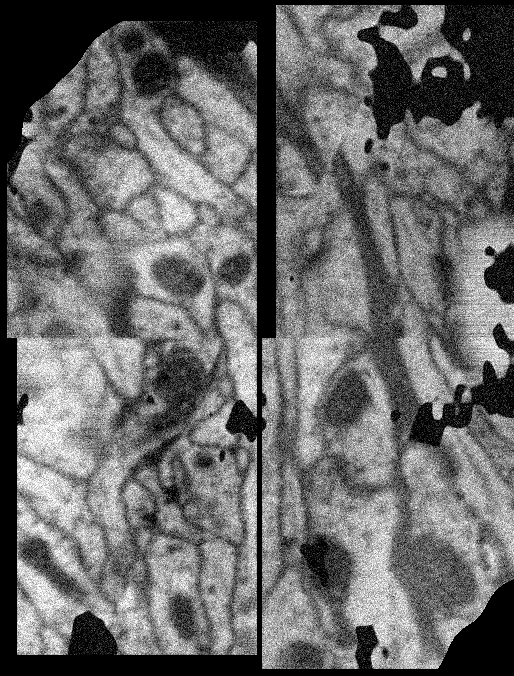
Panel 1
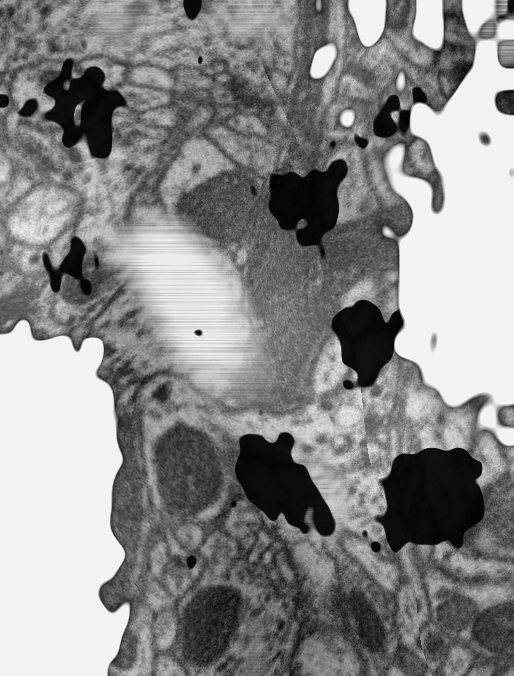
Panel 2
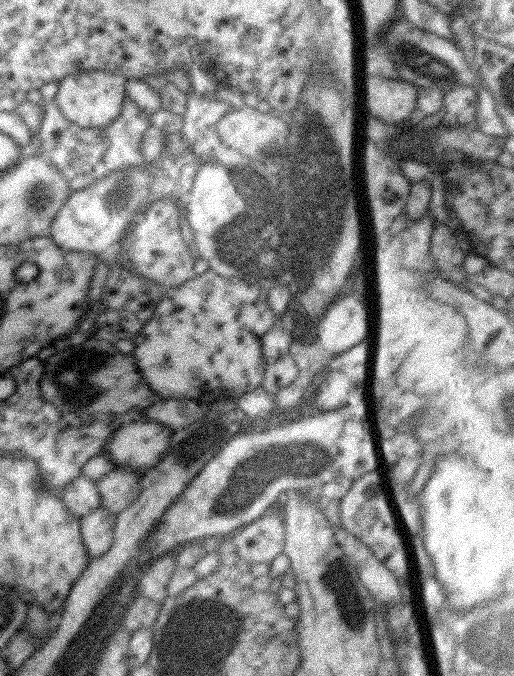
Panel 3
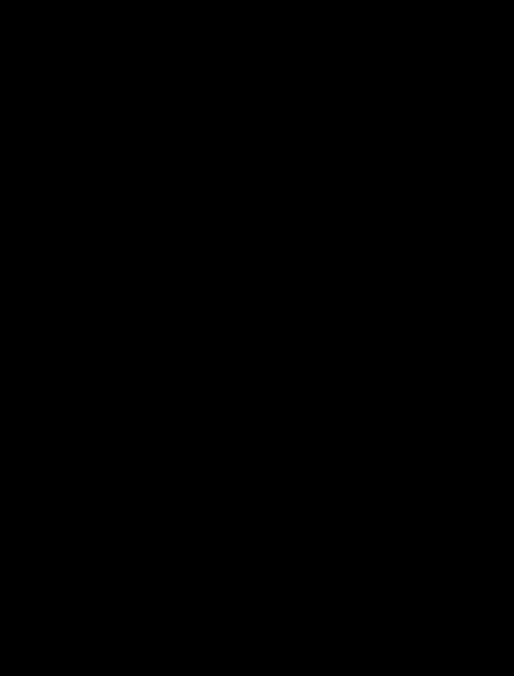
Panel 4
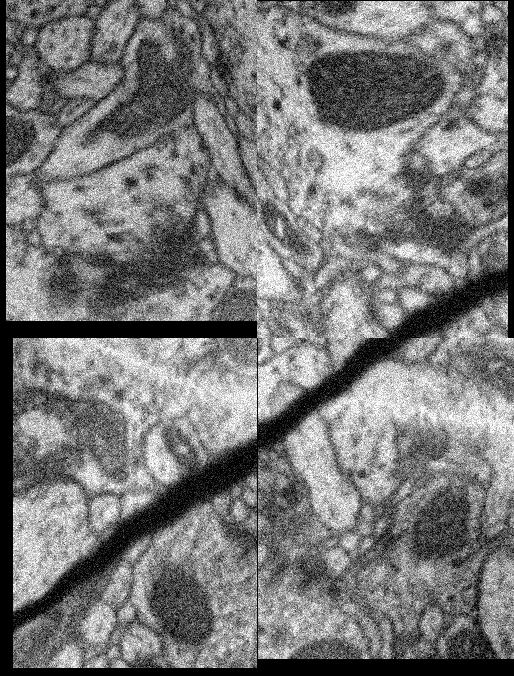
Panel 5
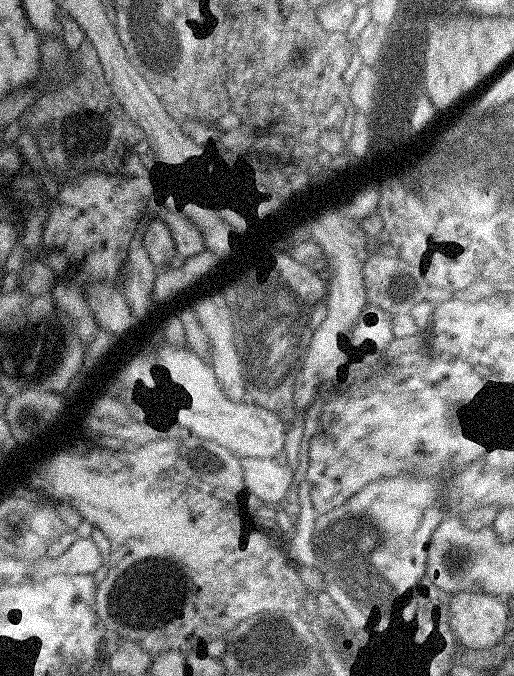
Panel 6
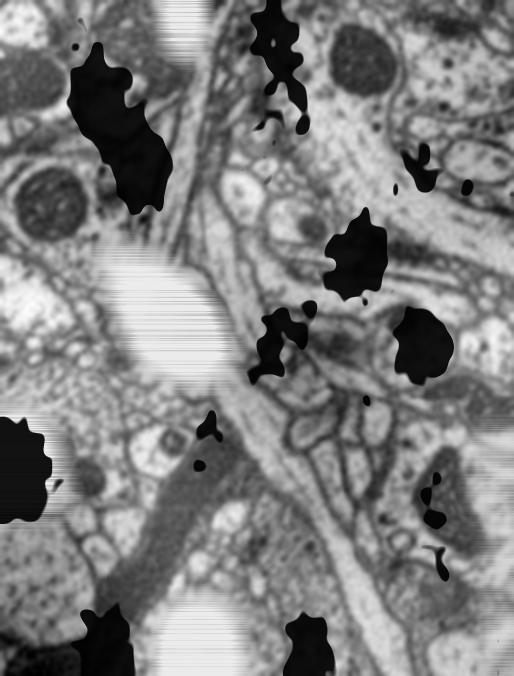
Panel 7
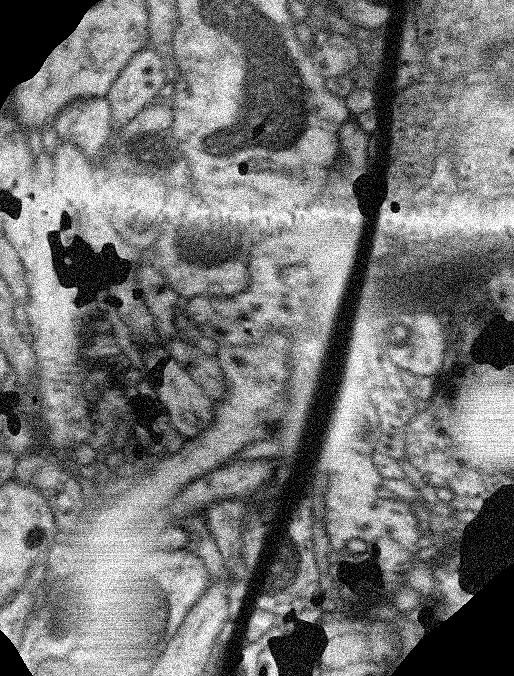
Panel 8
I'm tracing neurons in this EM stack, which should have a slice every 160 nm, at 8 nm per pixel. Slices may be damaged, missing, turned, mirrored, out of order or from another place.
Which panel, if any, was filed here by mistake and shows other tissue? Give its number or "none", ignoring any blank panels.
1

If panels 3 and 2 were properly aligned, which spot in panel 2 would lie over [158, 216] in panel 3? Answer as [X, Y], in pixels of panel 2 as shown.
[140, 188]

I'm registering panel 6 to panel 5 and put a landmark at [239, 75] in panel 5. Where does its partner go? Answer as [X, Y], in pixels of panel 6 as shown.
[279, 548]

